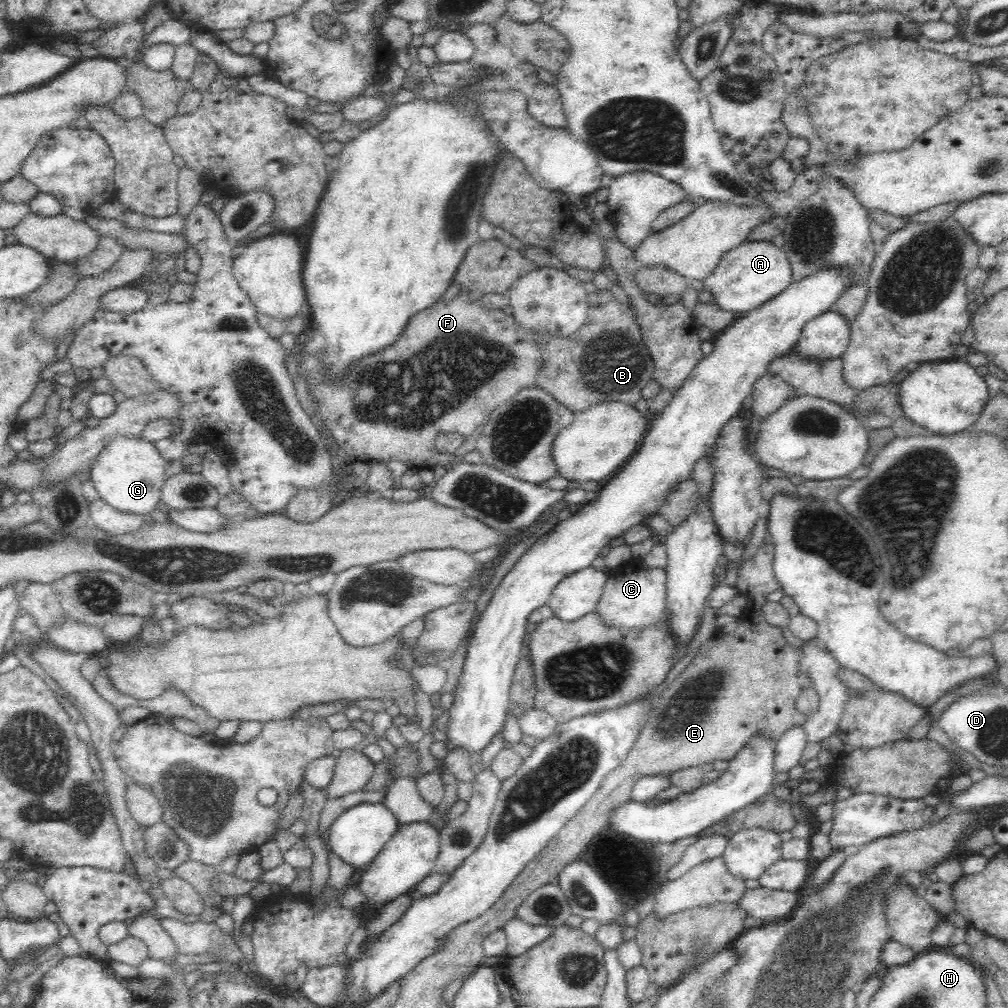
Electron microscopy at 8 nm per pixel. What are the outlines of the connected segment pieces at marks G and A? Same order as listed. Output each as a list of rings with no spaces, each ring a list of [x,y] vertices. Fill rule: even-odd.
[[[116,436],[100,451],[86,477],[94,482],[99,498],[116,510],[144,514],[150,518],[150,512],[160,504],[161,488],[167,478],[164,474],[165,464],[154,442],[131,436]]]
[[[744,241],[722,254],[718,266],[699,286],[713,294],[722,310],[741,315],[768,302],[792,282],[792,267],[781,248],[771,241]]]

